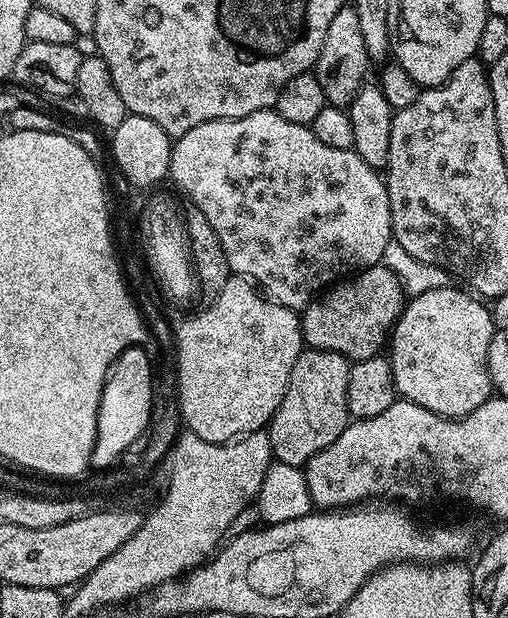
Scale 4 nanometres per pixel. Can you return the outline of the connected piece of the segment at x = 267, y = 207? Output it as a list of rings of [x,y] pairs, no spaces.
[[[269,108],[253,112],[244,118],[209,120],[200,126],[192,126],[192,130],[188,130],[188,134],[179,136],[173,141],[170,149],[169,179],[174,180],[175,186],[183,192],[179,193],[193,207],[198,208],[200,214],[204,214],[208,226],[212,226],[216,238],[228,258],[231,273],[236,276],[244,276],[251,282],[256,282],[259,289],[265,290],[285,308],[305,309],[306,305],[331,282],[341,281],[353,273],[361,272],[363,268],[371,268],[374,264],[381,264],[384,246],[388,246],[388,242],[392,238],[390,199],[388,198],[385,179],[380,175],[379,169],[368,166],[368,162],[364,162],[364,158],[360,158],[358,153],[351,149],[336,150],[332,146],[324,146],[324,142],[320,142],[316,138],[316,134],[309,126],[288,122],[288,118],[280,118],[280,114],[276,110]]]

